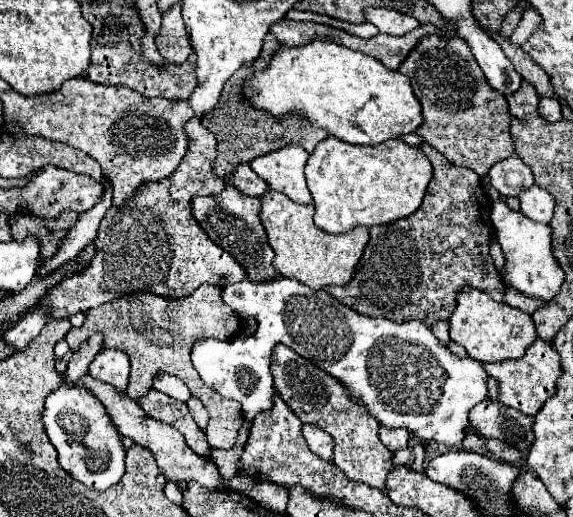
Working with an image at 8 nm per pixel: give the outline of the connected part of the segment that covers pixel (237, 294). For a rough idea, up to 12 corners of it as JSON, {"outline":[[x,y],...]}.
{"outline":[[292,278],[222,299],[254,336],[200,338],[194,370],[244,418],[298,348],[386,428],[460,448],[480,362],[418,320],[360,316]]}

